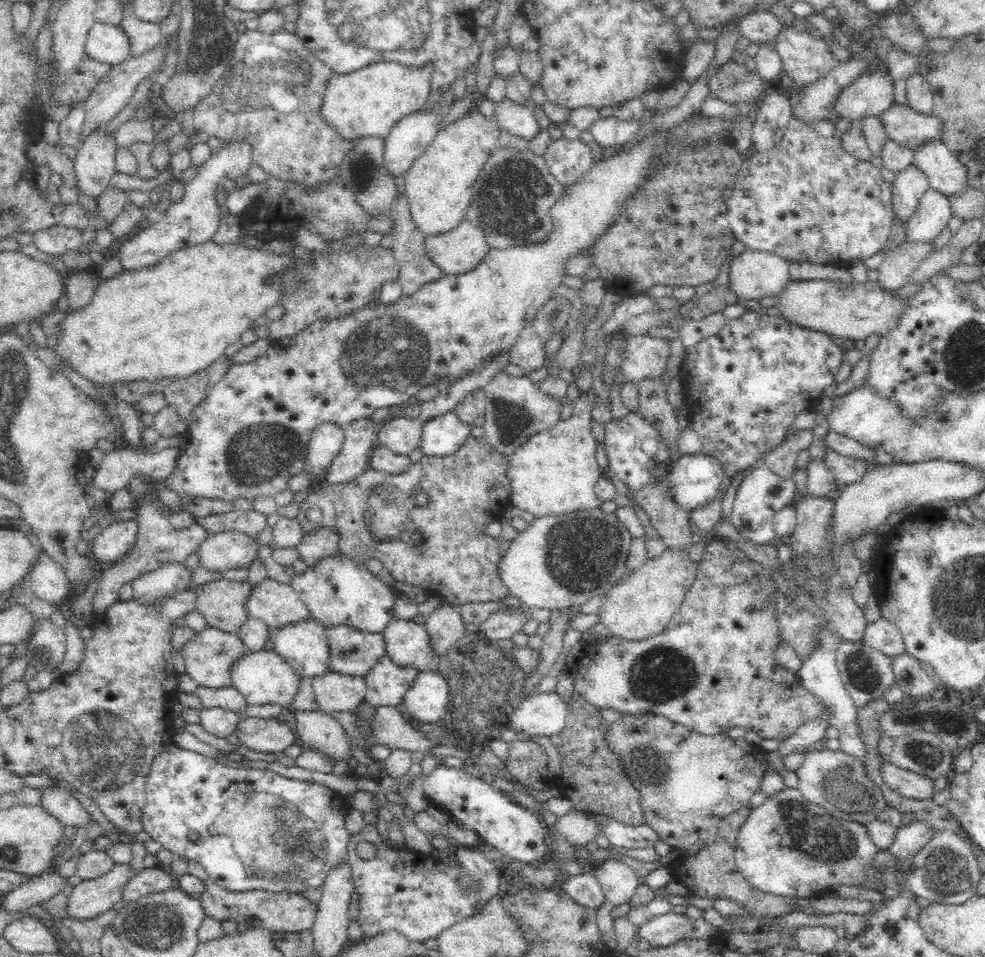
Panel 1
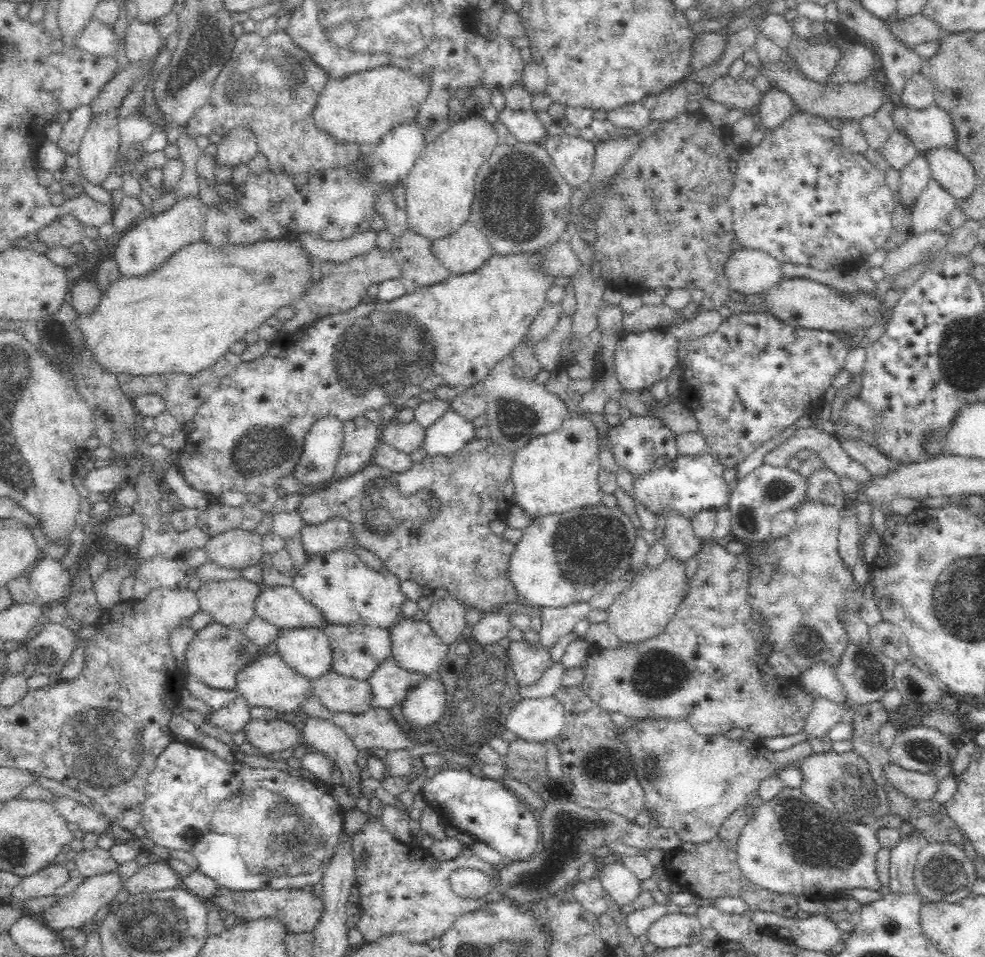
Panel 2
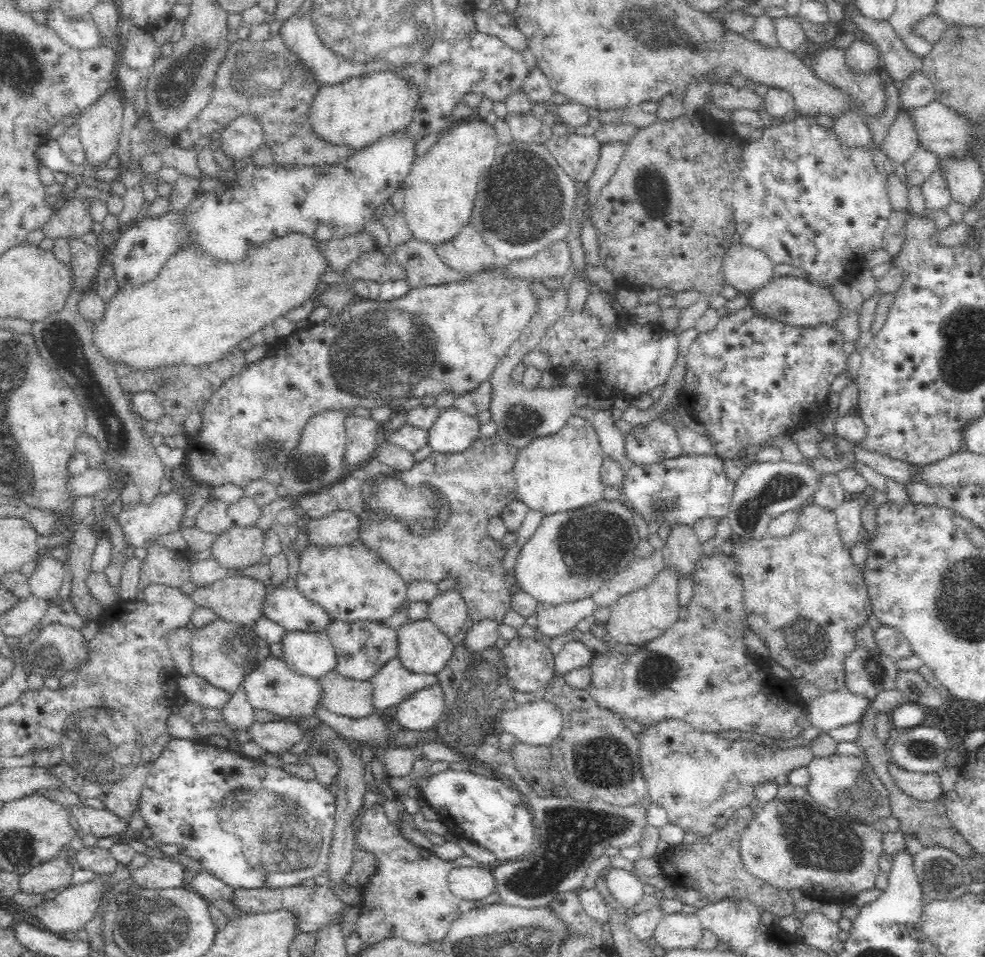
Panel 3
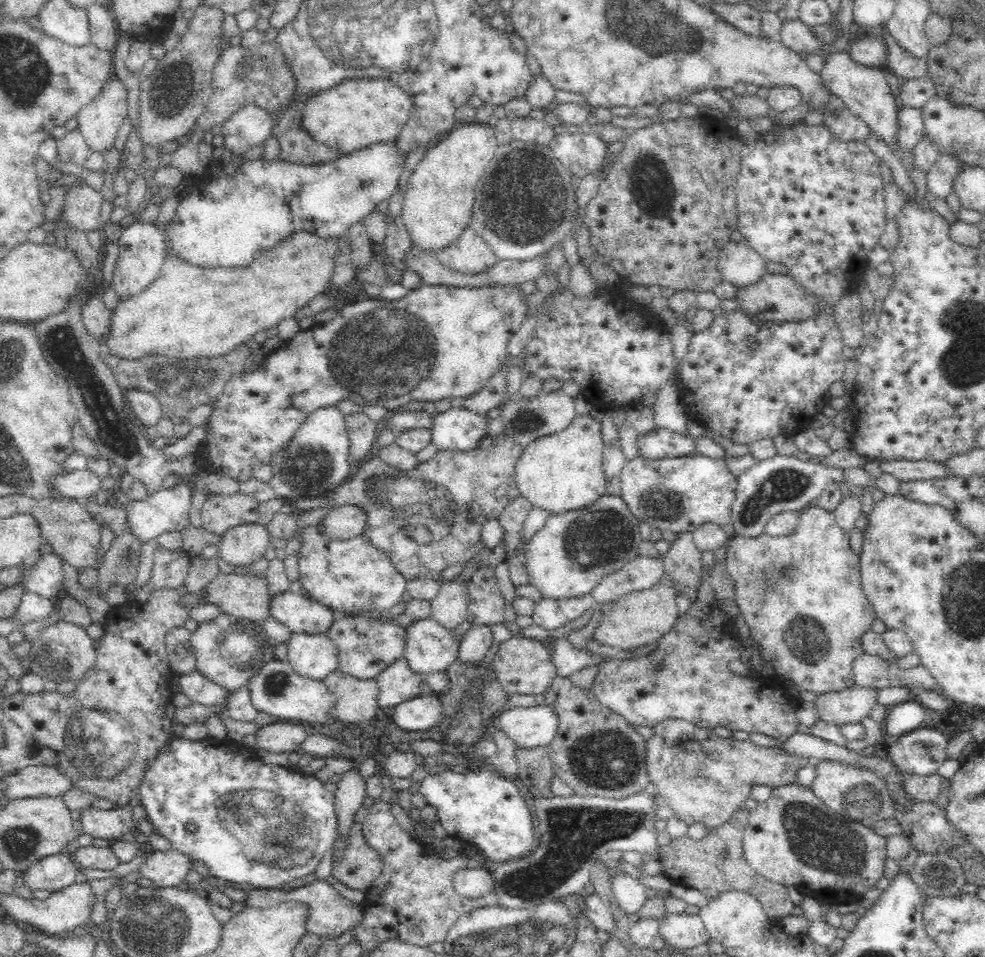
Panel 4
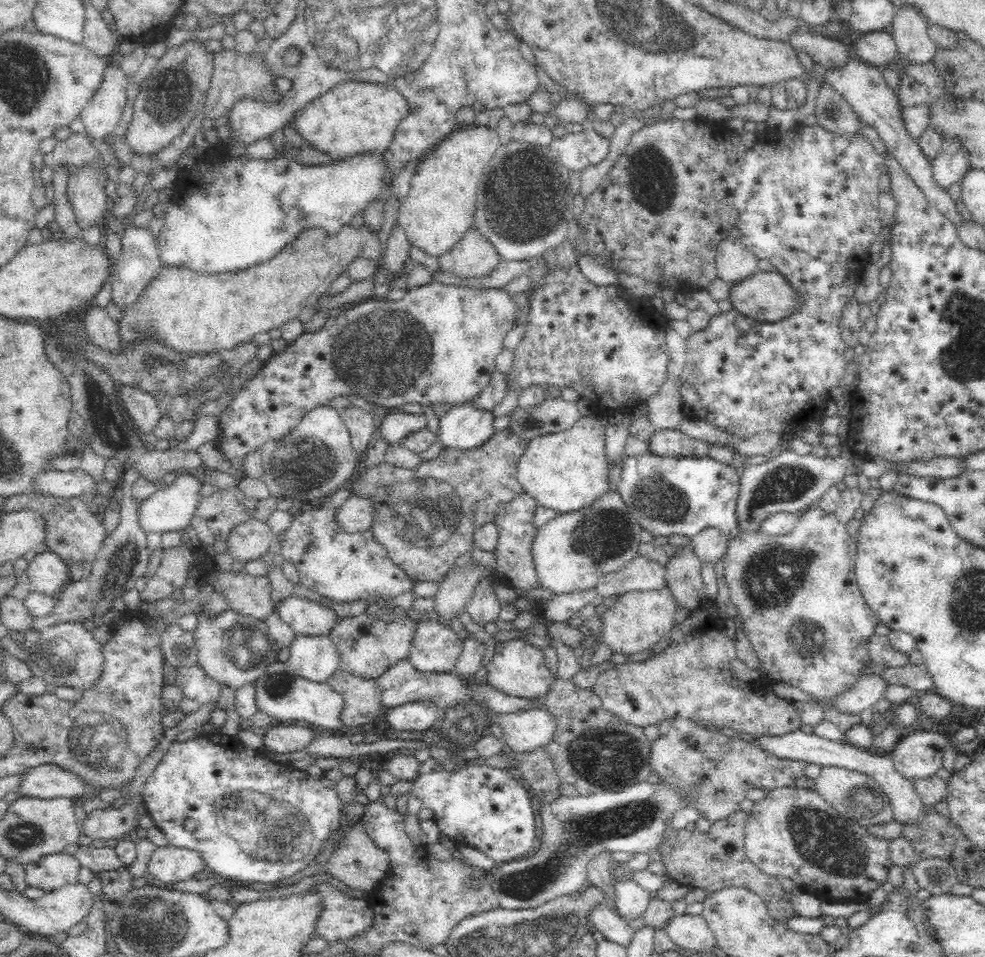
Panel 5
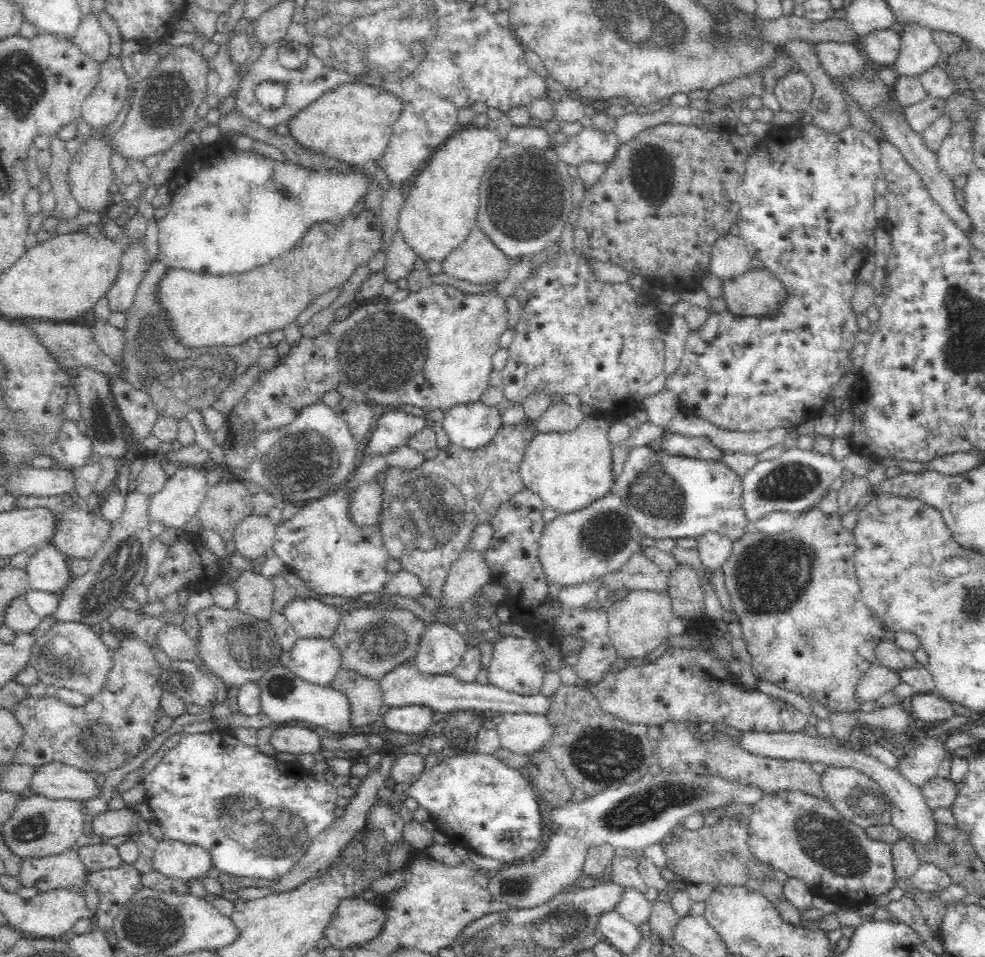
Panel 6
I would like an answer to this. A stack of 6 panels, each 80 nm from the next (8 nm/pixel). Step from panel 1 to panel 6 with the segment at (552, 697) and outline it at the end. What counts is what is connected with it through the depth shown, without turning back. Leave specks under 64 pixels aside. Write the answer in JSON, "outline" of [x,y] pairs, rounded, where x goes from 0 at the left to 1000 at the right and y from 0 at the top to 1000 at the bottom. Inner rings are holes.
{"outline":[[[509,745],[510,753],[504,759],[509,775],[509,784],[519,785],[524,789],[540,789],[559,772],[561,759],[554,746]]]}

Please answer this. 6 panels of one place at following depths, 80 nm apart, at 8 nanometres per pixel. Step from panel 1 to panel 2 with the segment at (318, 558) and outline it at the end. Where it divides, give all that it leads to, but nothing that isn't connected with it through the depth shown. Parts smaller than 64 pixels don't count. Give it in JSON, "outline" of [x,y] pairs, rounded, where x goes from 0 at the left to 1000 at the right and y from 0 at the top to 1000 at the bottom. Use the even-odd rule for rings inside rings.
{"outline":[[[349,541],[307,552],[306,568],[313,583],[327,581],[348,573],[360,574],[356,549]]]}

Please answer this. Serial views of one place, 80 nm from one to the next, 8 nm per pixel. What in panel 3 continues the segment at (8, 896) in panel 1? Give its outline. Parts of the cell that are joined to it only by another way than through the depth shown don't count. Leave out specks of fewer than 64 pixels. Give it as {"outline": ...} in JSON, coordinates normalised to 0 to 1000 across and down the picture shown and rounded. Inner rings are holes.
{"outline":[[[52,897],[19,914],[19,930],[28,934],[46,934],[50,930],[63,929],[73,920],[76,907],[68,897]]]}

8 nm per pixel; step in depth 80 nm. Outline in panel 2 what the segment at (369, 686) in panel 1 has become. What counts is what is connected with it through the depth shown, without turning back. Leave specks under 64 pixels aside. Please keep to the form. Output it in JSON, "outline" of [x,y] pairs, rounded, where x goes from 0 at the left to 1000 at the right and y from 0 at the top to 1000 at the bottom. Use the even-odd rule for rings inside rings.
{"outline":[[[394,687],[376,704],[376,736],[378,739],[397,741],[412,731],[413,725],[430,708],[429,704],[410,700],[400,687]]]}

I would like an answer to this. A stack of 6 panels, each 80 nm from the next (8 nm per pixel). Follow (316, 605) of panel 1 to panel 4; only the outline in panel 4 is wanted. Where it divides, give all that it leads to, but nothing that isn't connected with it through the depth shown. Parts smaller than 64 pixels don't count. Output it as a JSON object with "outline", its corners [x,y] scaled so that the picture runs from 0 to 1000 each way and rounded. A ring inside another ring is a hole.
{"outline":[[[322,550],[302,554],[307,559],[307,573],[303,577],[304,607],[313,625],[333,634],[342,645],[383,644],[390,646],[398,633],[404,631],[413,618],[413,606],[404,598],[392,579],[381,573],[370,559],[355,564],[338,564],[324,558]]]}

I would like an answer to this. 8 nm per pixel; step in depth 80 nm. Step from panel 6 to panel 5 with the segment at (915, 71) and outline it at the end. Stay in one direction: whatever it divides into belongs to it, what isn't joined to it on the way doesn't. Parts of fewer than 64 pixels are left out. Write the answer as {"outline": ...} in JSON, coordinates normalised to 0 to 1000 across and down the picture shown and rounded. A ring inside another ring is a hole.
{"outline":[[[926,5],[910,8],[907,23],[901,32],[911,47],[914,62],[934,68],[948,62],[952,49],[943,40],[942,29],[943,24],[934,9]]]}

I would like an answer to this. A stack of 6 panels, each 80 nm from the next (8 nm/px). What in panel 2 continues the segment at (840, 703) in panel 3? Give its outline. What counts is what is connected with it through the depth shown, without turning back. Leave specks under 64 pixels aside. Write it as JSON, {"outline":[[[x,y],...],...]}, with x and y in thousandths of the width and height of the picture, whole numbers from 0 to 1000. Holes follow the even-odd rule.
{"outline":[[[827,728],[818,757],[814,761],[814,766],[818,769],[817,773],[821,775],[826,771],[839,769],[842,762],[857,750],[865,754],[868,739],[867,736],[855,739],[839,729]]]}

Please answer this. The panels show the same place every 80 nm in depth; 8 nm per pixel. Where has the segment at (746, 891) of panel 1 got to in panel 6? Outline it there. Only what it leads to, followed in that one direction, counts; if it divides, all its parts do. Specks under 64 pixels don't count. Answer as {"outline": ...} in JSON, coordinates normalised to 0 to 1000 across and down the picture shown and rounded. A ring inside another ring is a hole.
{"outline":[[[749,848],[741,854],[730,854],[728,860],[721,863],[710,863],[707,867],[698,867],[693,862],[686,862],[680,869],[675,870],[675,875],[671,878],[671,884],[676,893],[676,906],[682,911],[683,914],[692,915],[692,920],[698,924],[721,924],[725,930],[729,927],[736,926],[752,926],[760,928],[763,931],[774,933],[788,949],[790,956],[794,962],[807,966],[812,963],[812,952],[806,949],[802,941],[795,933],[794,924],[788,921],[786,916],[786,909],[782,905],[775,904],[772,900],[768,899],[759,888],[759,859],[760,854],[753,852]]]}

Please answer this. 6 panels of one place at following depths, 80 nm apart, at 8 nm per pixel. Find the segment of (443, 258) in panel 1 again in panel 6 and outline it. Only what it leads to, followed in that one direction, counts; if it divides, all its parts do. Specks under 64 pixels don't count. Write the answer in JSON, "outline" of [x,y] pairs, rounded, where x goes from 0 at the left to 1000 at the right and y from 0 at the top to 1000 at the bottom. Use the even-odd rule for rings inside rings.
{"outline":[[[481,236],[473,251],[463,257],[451,272],[449,272],[449,282],[451,286],[459,292],[475,294],[479,297],[507,296],[517,288],[516,276],[519,273],[506,258],[491,245],[485,237]]]}

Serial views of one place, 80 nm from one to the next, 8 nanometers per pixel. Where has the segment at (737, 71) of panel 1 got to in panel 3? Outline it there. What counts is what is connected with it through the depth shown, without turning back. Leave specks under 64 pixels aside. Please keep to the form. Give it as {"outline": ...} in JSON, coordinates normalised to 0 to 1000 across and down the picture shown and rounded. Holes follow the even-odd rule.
{"outline":[[[741,86],[727,87],[721,94],[721,107],[735,114],[745,116],[749,114],[772,116],[775,101],[759,91],[745,92]]]}

